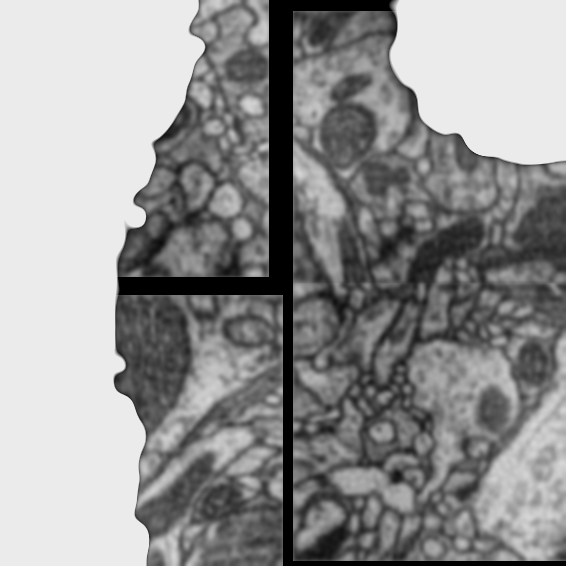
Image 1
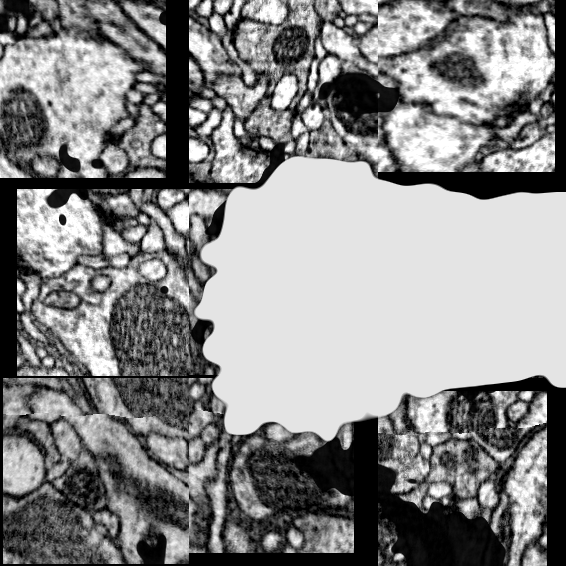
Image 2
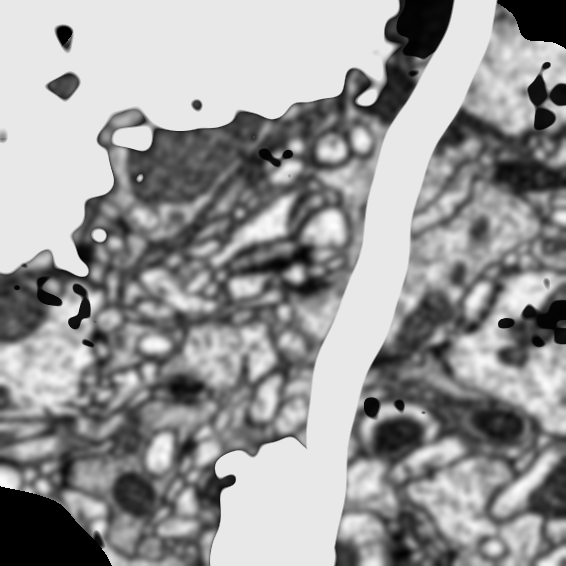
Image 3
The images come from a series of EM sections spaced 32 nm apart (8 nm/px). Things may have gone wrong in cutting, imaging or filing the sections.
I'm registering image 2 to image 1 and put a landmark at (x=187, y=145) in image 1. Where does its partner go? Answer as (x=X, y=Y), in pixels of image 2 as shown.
(x=334, y=142)

